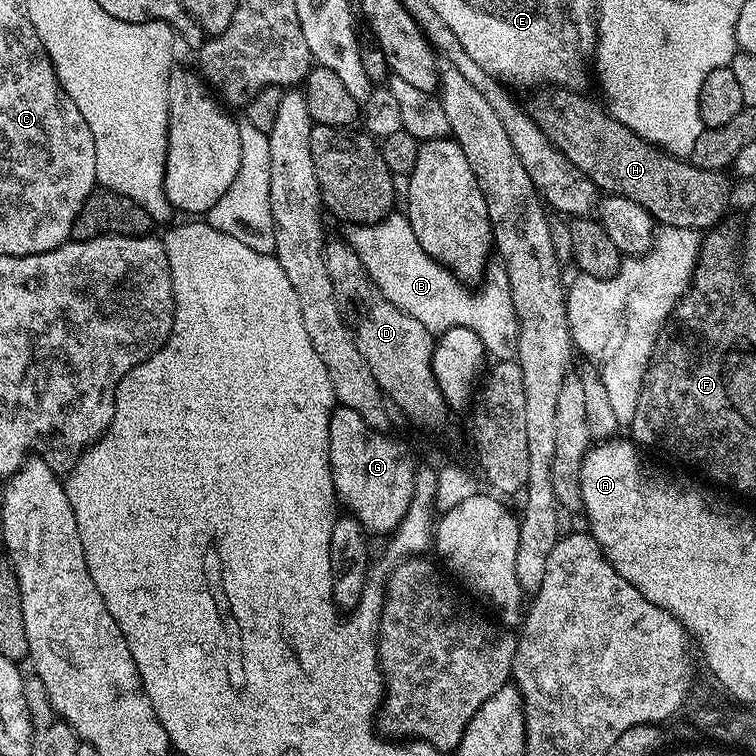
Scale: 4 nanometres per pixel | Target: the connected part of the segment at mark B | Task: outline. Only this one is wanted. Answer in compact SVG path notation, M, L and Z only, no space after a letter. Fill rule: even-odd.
M389 214L377 224L360 226L360 244L364 244L364 257L360 260L372 260L372 268L384 268L384 289L380 292L391 304L398 306L402 314L410 314L410 318L418 318L426 330L439 334L451 328L468 328L468 296L466 304L460 296L464 286L457 280L448 269L443 268L422 246L418 246L418 238L414 238L414 230L410 226L407 215Z

